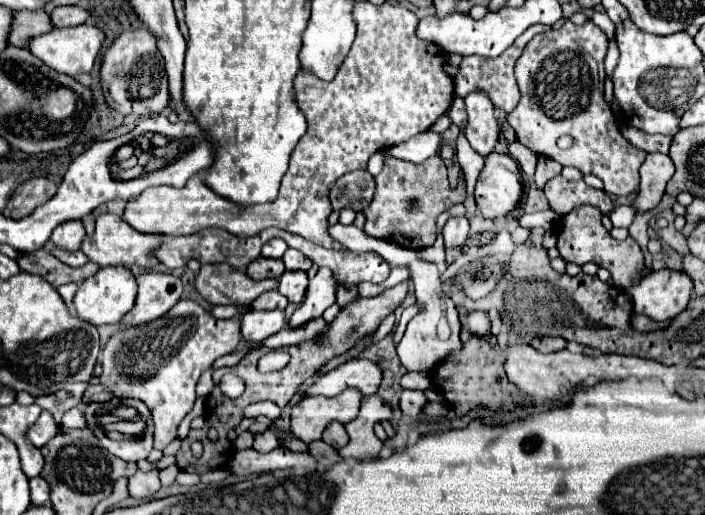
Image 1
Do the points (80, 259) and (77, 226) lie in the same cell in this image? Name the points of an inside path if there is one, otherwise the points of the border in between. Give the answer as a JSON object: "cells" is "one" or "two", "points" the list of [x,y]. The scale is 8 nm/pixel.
{"cells":"two","points":[[50,240],[54,243],[54,246],[56,246],[56,248],[60,250],[68,250],[68,252],[71,253],[76,253],[77,251],[81,250]]}

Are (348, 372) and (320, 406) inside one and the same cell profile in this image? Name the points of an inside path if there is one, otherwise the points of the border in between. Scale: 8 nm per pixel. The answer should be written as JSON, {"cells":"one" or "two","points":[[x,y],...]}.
{"cells":"two","points":[[306,396],[322,395],[325,397],[336,397],[339,393],[344,392],[346,388],[357,388],[364,396]]}

